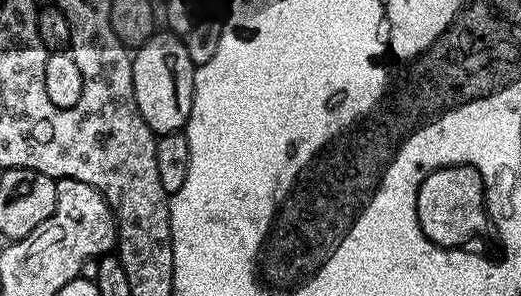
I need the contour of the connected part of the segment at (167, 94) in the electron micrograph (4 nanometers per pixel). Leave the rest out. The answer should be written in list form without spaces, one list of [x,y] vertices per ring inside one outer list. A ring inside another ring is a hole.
[[[155,32],[143,46],[133,51],[132,57],[132,88],[140,116],[155,135],[179,133],[190,119],[194,99],[196,64],[188,56],[188,48],[184,48],[175,34]]]

